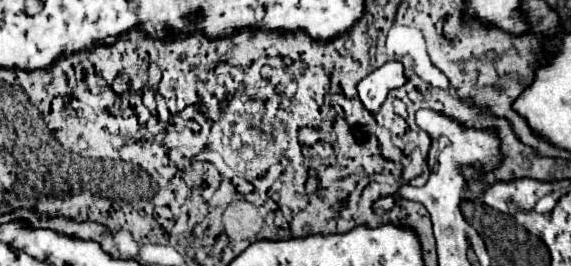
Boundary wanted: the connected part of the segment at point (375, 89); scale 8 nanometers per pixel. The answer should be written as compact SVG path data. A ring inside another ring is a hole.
M392 60L373 71L369 77L365 77L359 85L359 97L363 105L371 111L377 113L381 103L386 99L390 89L401 87L407 81L405 77L405 67L401 61ZM391 63L393 63L393 77L391 77Z

